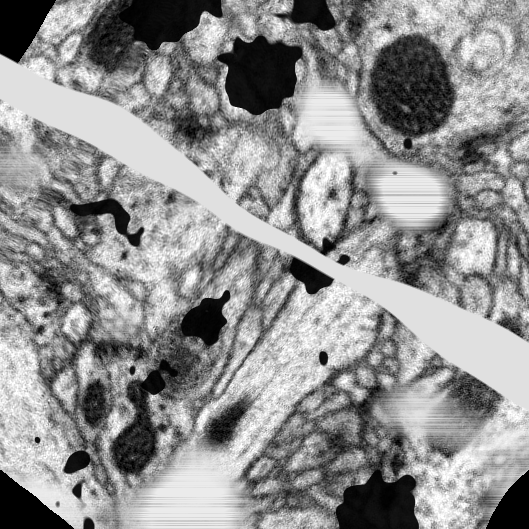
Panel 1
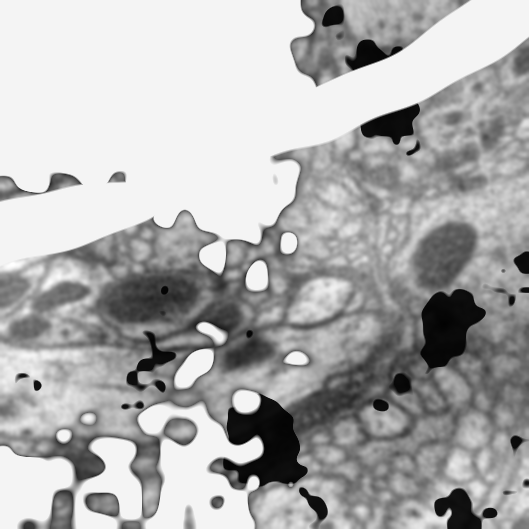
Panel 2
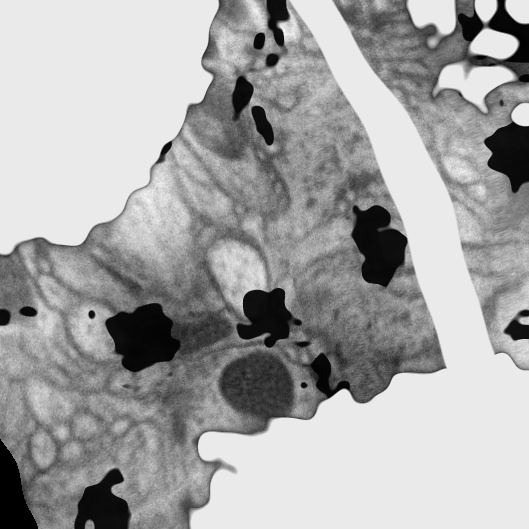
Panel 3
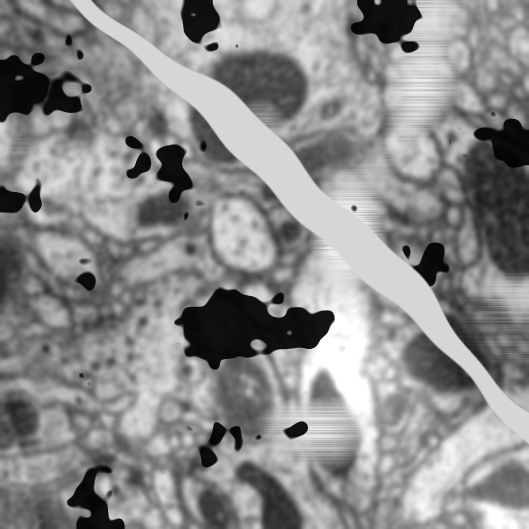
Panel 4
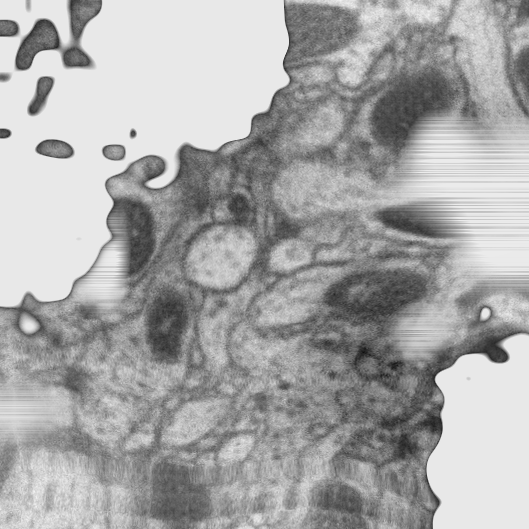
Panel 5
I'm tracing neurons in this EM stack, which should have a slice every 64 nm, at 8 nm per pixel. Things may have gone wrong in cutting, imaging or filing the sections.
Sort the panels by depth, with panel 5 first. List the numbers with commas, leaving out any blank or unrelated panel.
5, 4, 3, 1, 2

